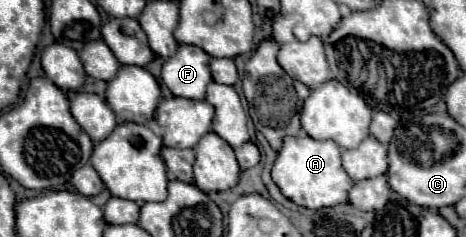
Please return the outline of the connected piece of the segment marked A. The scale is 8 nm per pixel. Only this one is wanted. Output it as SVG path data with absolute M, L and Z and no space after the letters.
M308 135L286 139L272 167L272 179L284 197L306 209L334 207L348 201L348 191L354 185L340 163L340 147L334 141L316 141Z

